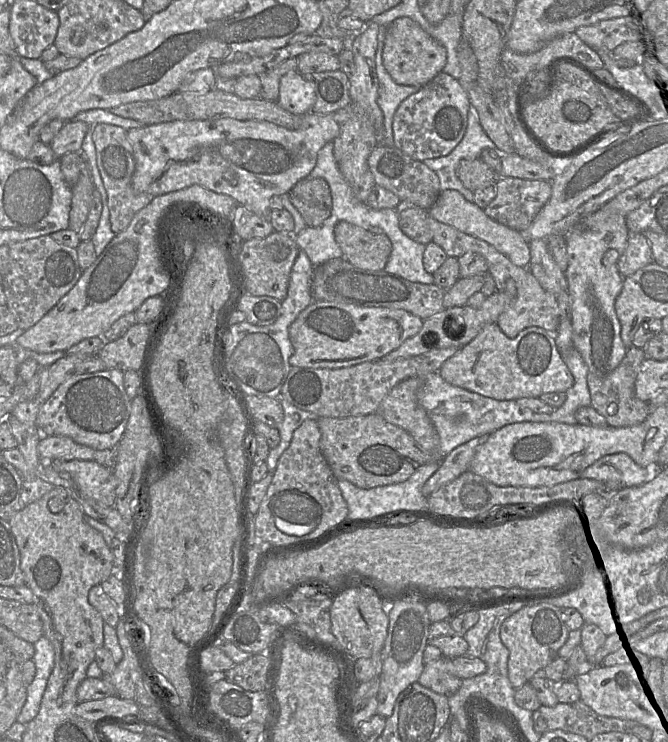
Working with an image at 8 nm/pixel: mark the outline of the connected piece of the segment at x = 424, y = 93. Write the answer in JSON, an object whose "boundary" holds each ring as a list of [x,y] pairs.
{"boundary":[[[440,72],[399,105],[392,123],[394,146],[418,161],[446,156],[462,140],[469,111],[470,101],[459,80]]]}

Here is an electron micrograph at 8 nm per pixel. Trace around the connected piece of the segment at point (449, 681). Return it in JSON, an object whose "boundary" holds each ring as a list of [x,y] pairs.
{"boundary":[[[441,657],[439,660],[424,665],[423,671],[417,682],[424,687],[447,697],[455,694],[462,685],[462,679],[459,679],[447,672],[448,659],[454,658]]]}

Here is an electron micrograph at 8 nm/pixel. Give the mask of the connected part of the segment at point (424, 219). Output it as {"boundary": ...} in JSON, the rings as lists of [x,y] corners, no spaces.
{"boundary":[[[401,201],[395,210],[399,218],[399,227],[405,235],[424,245],[432,242],[427,210],[405,201]]]}

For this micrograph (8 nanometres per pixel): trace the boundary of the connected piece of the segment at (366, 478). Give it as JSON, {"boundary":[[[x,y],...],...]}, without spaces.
{"boundary":[[[378,412],[368,414],[368,415],[360,415],[360,416],[352,416],[352,417],[342,417],[342,418],[332,418],[332,417],[319,417],[318,418],[318,426],[321,431],[321,439],[320,439],[320,450],[327,461],[332,473],[336,477],[337,480],[347,480],[354,484],[355,486],[362,489],[371,489],[379,486],[398,484],[409,479],[412,474],[417,470],[418,467],[428,464],[432,462],[432,456],[424,452],[415,442],[413,437],[406,432],[404,429],[393,425],[387,422]]]}

